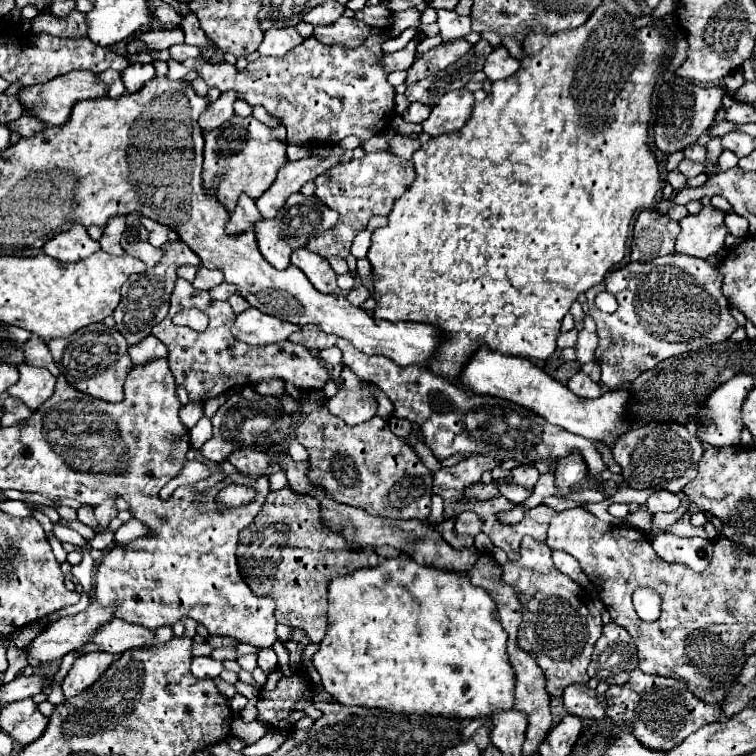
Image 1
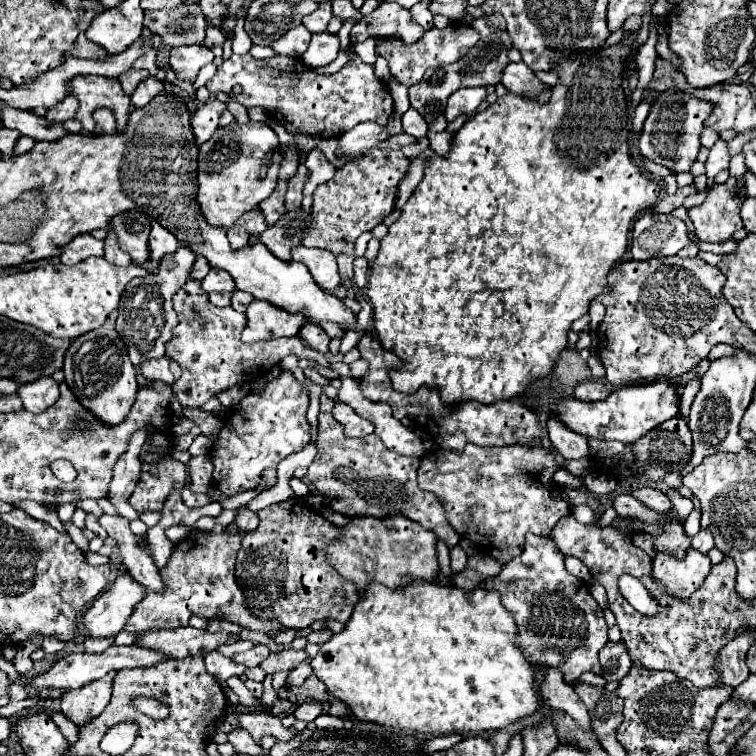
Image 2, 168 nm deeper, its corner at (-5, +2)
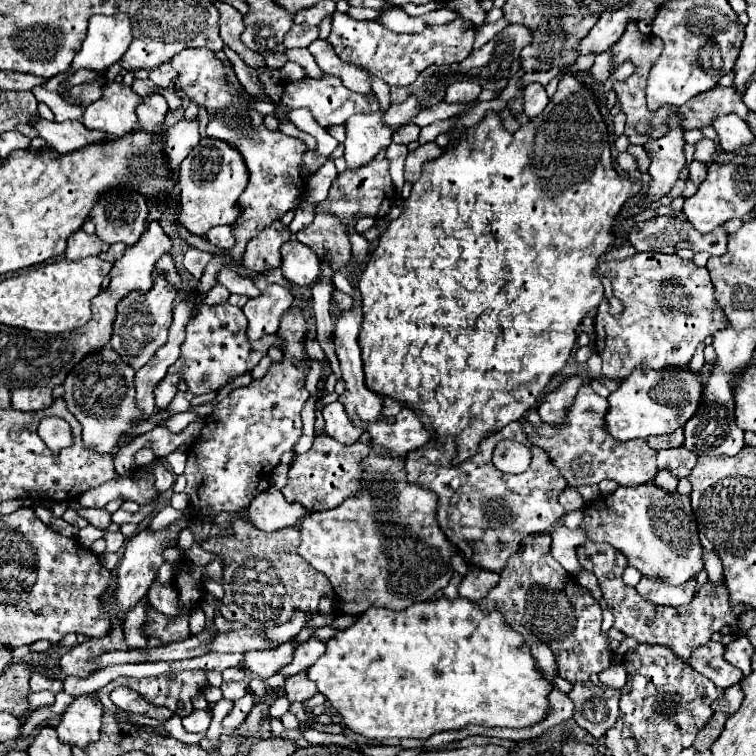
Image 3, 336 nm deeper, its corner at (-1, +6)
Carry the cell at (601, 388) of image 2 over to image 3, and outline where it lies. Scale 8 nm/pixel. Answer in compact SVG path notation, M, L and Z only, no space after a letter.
M584 383L576 393L576 399L570 407L570 417L562 427L542 427L534 429L528 421L520 421L524 433L536 441L538 447L550 453L550 459L562 473L562 477L572 487L580 485L596 485L604 479L612 479L618 485L634 487L642 483L650 483L656 477L656 453L648 447L646 441L642 443L620 443L604 431L604 413L608 409L608 401L600 397L590 383Z

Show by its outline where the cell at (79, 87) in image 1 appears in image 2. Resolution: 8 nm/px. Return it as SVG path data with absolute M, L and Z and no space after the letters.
M94 75L74 77L70 81L70 87L72 87L70 93L80 99L80 109L76 113L76 119L80 119L86 133L90 133L90 135L104 133L92 119L92 113L102 107L106 107L114 113L116 133L124 133L126 123L128 123L128 115L134 107L132 107L130 95L124 93L118 79L94 77Z

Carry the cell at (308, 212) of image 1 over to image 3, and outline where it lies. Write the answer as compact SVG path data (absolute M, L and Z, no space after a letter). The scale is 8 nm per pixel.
M274 221L266 229L262 229L256 237L250 239L246 251L242 255L242 265L248 271L270 271L280 267L280 247L290 241L292 233L282 221Z

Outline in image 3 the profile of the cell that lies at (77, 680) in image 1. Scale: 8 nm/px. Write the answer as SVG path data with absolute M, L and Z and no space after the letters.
M96 691L74 697L60 717L60 725L56 727L58 737L68 745L84 749L88 743L100 739L100 715L102 705Z

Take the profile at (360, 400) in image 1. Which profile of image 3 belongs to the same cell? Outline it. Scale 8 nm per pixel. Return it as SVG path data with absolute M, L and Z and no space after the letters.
M334 401L330 405L326 405L322 409L322 415L324 415L324 421L326 421L326 433L330 437L334 437L336 441L344 443L344 445L352 445L354 441L360 439L362 435L362 429L352 425L352 421L348 419L346 415L346 409L340 401Z

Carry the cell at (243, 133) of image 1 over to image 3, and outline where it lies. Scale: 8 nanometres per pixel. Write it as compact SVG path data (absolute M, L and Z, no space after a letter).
M202 137L202 141L190 151L190 155L180 163L180 215L178 221L194 235L206 235L216 225L232 225L242 209L238 207L238 197L248 185L248 167L244 163L244 157L234 145L228 141L220 141L214 137Z

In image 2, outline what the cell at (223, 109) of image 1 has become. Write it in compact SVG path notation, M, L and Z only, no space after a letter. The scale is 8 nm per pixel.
M214 99L214 101L208 101L206 105L202 105L198 111L194 111L192 129L194 129L194 141L198 141L198 145L202 145L204 141L208 141L212 137L224 109L226 109L226 105L218 99Z

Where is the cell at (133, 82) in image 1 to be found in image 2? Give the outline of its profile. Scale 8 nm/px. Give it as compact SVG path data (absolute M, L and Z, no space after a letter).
M148 77L148 81L140 83L138 89L132 93L132 105L134 107L144 107L146 103L150 103L152 97L160 95L164 91L164 83L158 81L156 77Z

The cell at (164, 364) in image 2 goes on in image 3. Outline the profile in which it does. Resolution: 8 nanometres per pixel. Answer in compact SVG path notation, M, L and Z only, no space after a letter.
M166 375L156 387L154 387L154 399L156 399L156 407L158 409L166 409L170 405L170 401L174 399L176 391L178 391L178 375Z

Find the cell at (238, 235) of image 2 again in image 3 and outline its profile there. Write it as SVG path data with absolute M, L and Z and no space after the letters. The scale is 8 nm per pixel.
M222 225L222 227L214 227L206 233L206 239L216 245L222 251L228 251L234 247L236 239L234 239L234 225Z

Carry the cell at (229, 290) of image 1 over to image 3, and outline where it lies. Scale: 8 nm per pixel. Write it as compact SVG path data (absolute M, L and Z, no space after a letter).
M214 285L214 289L208 291L208 295L206 295L204 301L206 301L208 305L218 305L218 303L226 303L228 297L230 297L230 291L228 291L226 287L222 287L222 285Z

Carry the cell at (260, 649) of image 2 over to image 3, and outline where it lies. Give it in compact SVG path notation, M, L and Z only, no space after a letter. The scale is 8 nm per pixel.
M282 643L278 649L260 649L260 651L248 651L244 653L244 665L260 679L266 679L278 671L278 667L286 665L290 659L290 653L294 653L292 643Z

